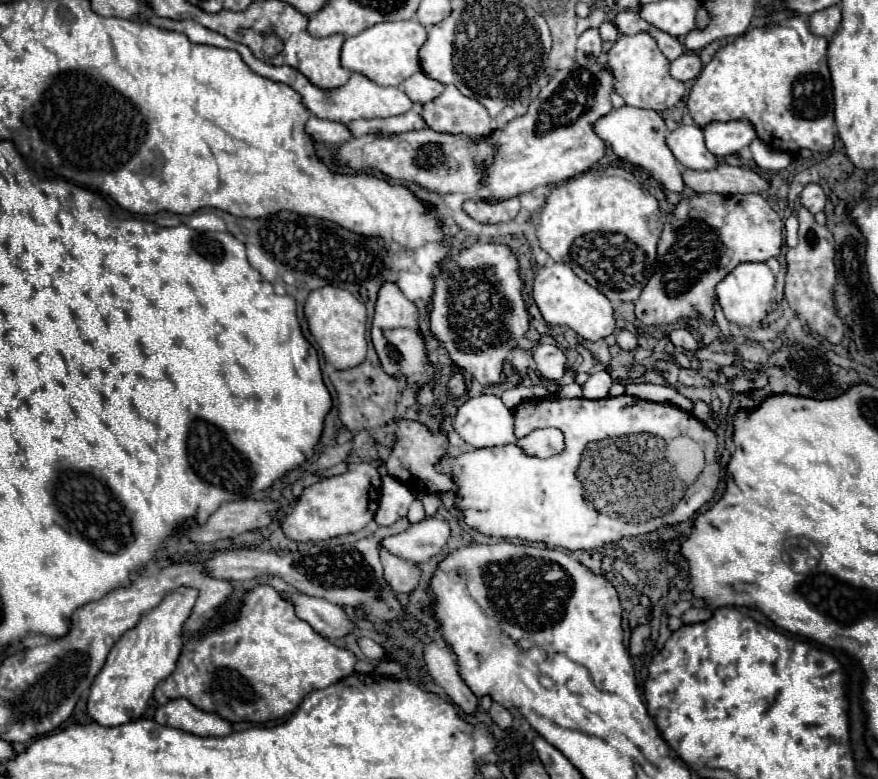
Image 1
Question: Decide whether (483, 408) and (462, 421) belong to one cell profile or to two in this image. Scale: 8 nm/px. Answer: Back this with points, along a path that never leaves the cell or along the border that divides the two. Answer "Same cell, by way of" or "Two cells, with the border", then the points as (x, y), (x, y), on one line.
Same cell, by way of (467, 413)

